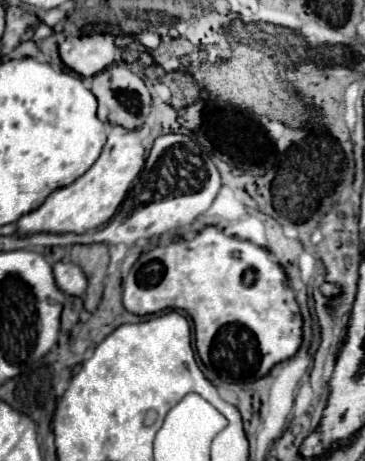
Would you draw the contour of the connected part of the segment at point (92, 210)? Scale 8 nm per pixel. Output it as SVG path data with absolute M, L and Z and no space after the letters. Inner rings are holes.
M113 127L107 143L99 155L99 159L93 163L93 167L81 175L71 185L53 191L45 203L31 211L29 215L23 215L17 221L17 235L33 235L33 233L85 233L89 229L95 229L109 221L113 213L117 211L119 203L123 201L129 185L137 179L137 175L143 169L145 163L145 149L141 141L147 137L147 127L137 131L125 131L123 127Z

